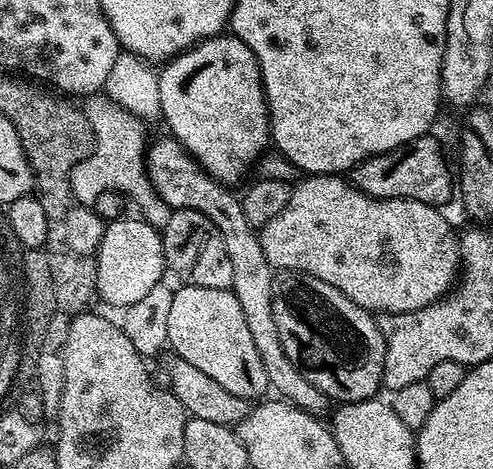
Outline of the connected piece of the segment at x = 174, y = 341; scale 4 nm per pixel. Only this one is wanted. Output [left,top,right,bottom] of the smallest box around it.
[166,285,269,401]

